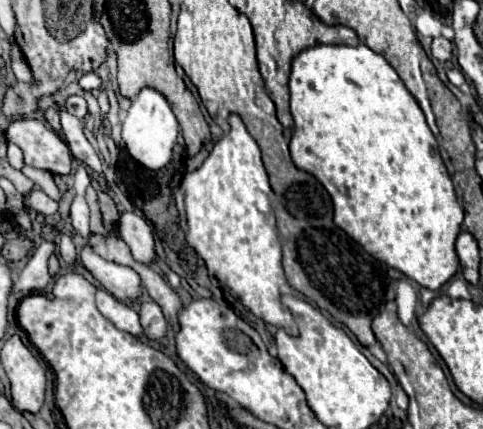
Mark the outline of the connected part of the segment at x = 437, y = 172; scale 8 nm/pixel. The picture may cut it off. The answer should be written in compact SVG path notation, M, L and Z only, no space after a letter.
M319 44L319 46L307 48L307 50L303 50L301 54L295 56L295 60L291 64L289 90L291 90L291 114L293 114L293 120L295 120L295 128L293 128L293 136L291 136L291 144L289 144L291 158L293 158L293 162L295 162L295 166L299 170L305 170L305 172L313 174L323 184L323 188L329 192L329 196L333 200L333 222L345 234L349 234L357 244L361 244L375 260L379 260L379 262L403 272L407 278L415 280L423 288L439 290L459 270L459 258L455 254L455 240L457 240L457 236L461 232L463 208L457 202L457 196L455 196L455 190L453 190L453 182L451 182L451 178L447 174L447 168L445 168L441 156L439 156L439 148L437 148L435 136L429 130L429 126L427 126L427 122L423 118L423 112L419 110L419 104L409 94L409 90L405 88L405 84L401 82L397 72L391 68L391 64L381 54L373 52L365 44L359 44L359 46Z

